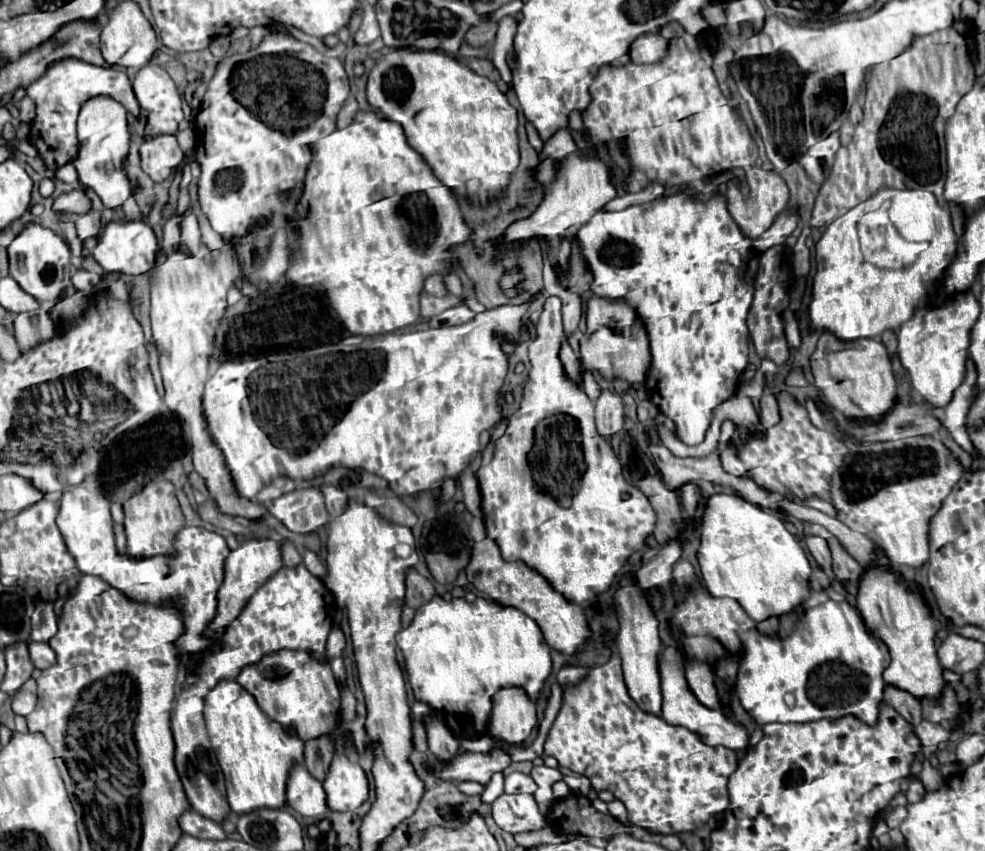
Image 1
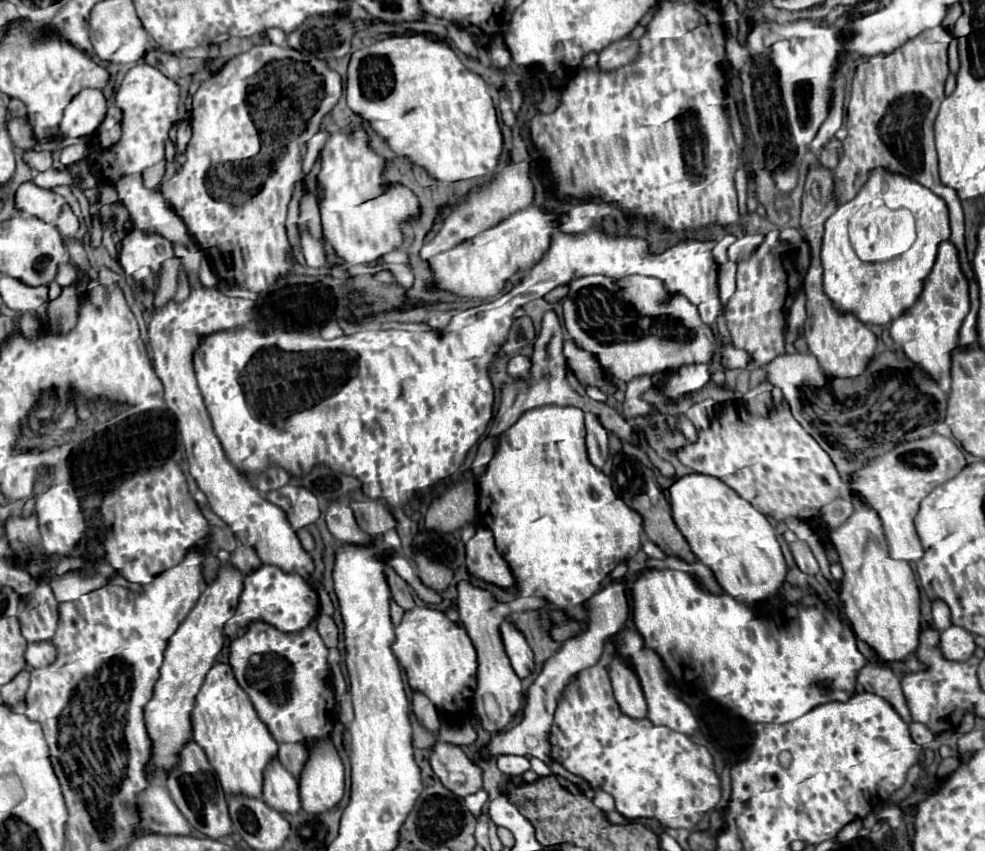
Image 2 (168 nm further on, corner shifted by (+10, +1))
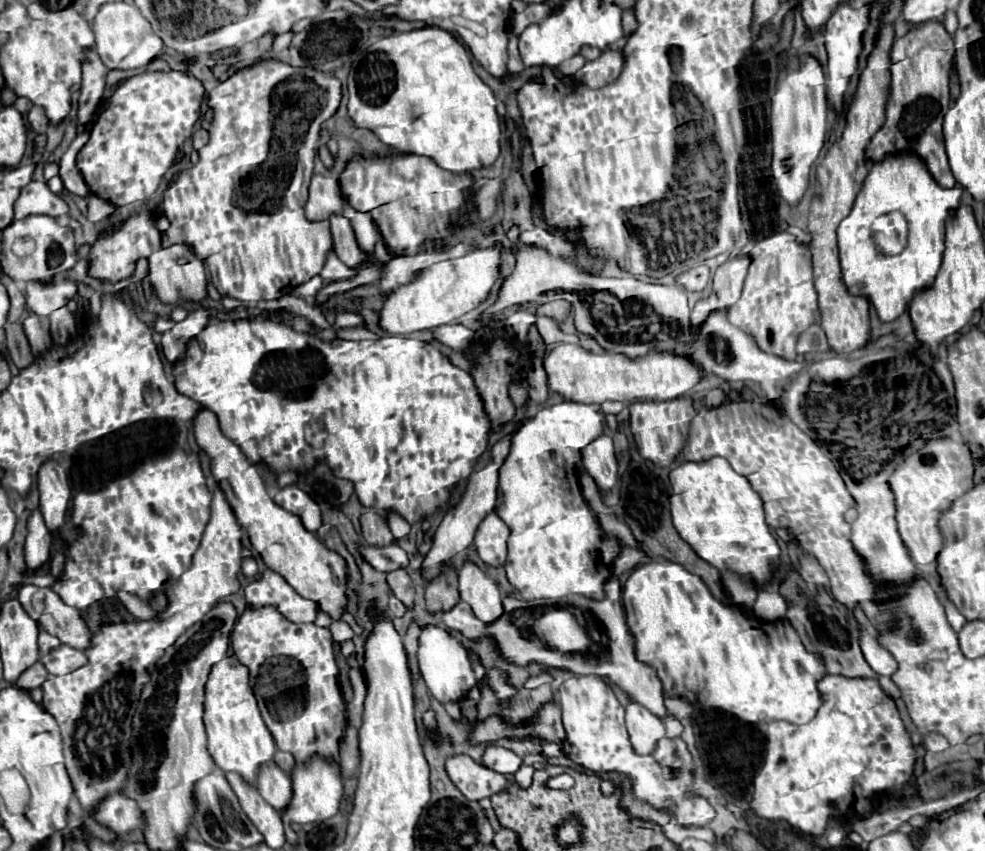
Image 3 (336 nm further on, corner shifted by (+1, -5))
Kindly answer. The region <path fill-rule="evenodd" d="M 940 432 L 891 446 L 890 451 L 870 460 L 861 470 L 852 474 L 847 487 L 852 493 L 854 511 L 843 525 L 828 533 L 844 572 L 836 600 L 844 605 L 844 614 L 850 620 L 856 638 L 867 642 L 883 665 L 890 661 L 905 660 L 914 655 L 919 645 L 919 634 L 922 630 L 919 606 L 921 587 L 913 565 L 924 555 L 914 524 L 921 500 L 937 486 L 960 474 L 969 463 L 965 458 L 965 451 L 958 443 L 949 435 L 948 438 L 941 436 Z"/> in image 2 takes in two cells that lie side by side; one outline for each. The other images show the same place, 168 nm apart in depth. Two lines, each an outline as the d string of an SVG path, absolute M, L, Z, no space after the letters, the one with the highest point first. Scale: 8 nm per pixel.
M940 432L891 446L890 451L870 460L861 470L852 474L847 486L851 493L858 494L862 502L879 514L890 556L913 565L924 555L914 524L921 500L937 486L960 474L969 463L965 458L965 451L958 443L949 435L948 438L941 436Z
M852 493L854 511L843 525L830 530L829 539L834 544L840 558L840 566L844 576L840 583L840 593L836 600L844 605L844 614L852 624L856 638L867 642L877 653L881 664L890 661L905 660L917 651L919 634L921 633L920 591L919 581L913 564L890 556L889 545L885 538L884 528L879 514L874 508L862 502L861 497Z

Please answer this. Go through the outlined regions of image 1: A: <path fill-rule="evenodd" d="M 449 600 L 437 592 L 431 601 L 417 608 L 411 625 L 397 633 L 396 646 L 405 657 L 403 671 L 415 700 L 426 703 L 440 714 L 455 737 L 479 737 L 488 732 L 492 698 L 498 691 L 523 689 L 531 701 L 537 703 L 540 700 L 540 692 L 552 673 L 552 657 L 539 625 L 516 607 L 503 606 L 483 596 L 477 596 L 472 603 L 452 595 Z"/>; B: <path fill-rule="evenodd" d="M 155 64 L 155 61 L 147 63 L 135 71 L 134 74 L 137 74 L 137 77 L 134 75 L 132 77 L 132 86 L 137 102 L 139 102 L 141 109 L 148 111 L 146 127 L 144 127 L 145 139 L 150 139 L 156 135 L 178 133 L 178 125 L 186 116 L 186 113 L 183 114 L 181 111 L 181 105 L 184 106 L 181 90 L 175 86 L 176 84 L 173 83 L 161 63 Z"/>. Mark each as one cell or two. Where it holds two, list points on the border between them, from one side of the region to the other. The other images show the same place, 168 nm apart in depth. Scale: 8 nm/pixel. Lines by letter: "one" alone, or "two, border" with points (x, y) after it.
A: one
B: one

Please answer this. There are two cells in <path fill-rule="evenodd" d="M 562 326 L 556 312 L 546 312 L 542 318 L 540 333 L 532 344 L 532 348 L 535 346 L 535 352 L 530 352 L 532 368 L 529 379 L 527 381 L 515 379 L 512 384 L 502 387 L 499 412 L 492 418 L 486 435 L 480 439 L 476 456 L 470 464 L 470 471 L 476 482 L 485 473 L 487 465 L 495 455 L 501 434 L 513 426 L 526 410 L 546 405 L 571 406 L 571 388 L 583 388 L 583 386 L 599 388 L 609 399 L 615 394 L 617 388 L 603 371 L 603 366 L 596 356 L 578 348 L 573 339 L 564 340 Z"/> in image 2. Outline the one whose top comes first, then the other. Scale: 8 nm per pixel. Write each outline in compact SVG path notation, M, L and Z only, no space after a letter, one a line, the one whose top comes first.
M546 312L542 318L540 333L537 334L532 344L532 348L535 346L535 352L530 352L532 368L529 379L527 381L515 379L512 384L502 387L499 412L492 418L486 435L480 439L476 456L470 464L470 471L476 482L485 473L487 465L495 455L501 434L513 426L513 423L517 422L517 419L521 418L526 410L546 405L571 406L571 388L583 388L567 366L566 358L563 356L562 326L556 312Z
M566 339L563 343L563 356L567 366L584 387L599 388L610 399L615 394L615 384L605 374L603 366L598 362L595 355L578 348L573 339Z

